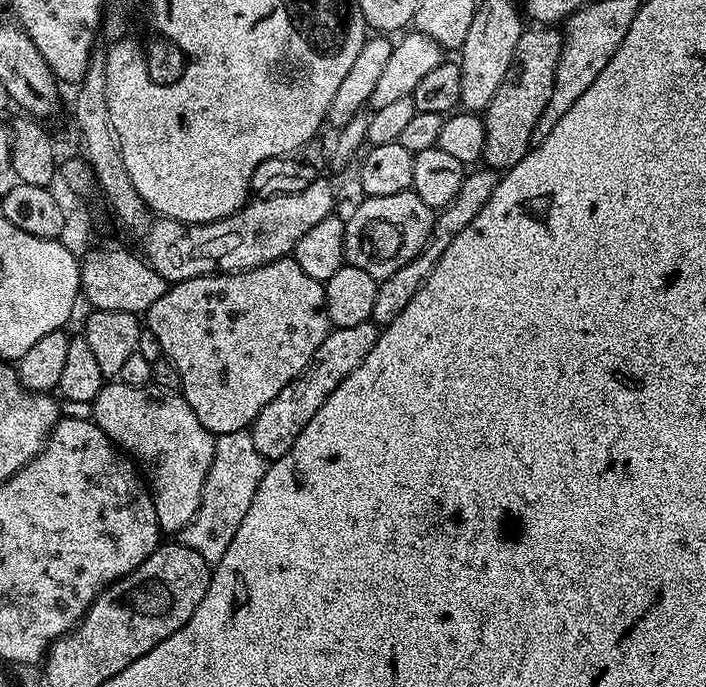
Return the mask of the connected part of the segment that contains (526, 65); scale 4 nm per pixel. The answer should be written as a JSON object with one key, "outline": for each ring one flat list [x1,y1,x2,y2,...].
{"outline":[[528,26,518,38,512,68,502,86,498,86,498,94,482,116,486,126,486,146,482,160,487,167,507,170,518,166,518,162,522,162,532,147,534,126,538,126,538,118,542,118,542,110,546,110,550,94,554,94,556,63,562,54,563,45,563,31,556,26]]}

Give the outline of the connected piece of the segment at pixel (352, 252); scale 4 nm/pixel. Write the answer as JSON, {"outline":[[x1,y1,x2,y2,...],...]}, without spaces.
{"outline":[[411,190,385,196,364,196,361,201,344,226,344,259,358,270,366,270,366,274,379,282,402,270,406,262,418,258,432,236,437,213]]}

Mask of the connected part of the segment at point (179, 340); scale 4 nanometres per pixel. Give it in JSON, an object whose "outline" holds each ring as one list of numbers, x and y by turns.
{"outline":[[294,258,275,260,257,268,247,268,244,272,221,272,175,281,168,287,166,294,162,294,162,298,158,298,158,302,154,302,154,306,148,308,146,319,148,319,146,326,150,334,158,338,158,346,163,359,174,362,174,370,178,370,180,392,184,401,190,406,190,410,194,410,194,414,198,414,198,422,202,422,202,426,206,426,206,430,215,437,251,429,252,423,256,421,258,414,266,406,266,402,270,402,270,398,278,398,280,391,290,381,297,380,308,369,308,363,314,358,318,346,322,346,322,342,328,337,330,331,328,311,324,308,324,284,310,278,310,274,304,273,302,266,298,266]]}

